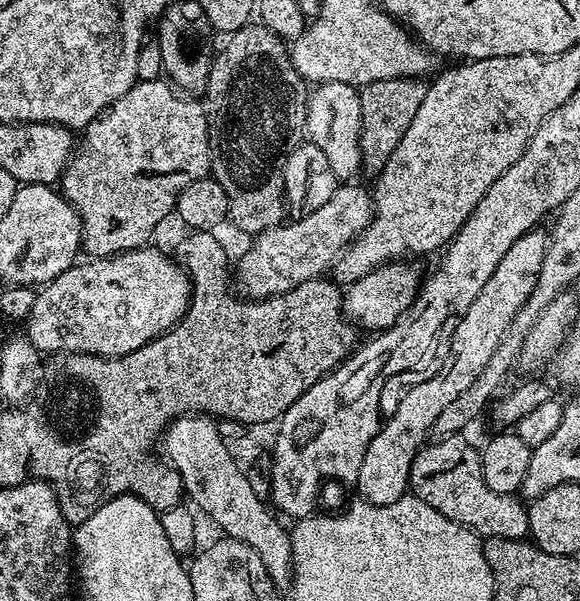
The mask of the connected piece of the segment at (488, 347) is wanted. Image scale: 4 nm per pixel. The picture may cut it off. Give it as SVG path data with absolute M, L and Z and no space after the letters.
M538 230L525 232L514 243L512 250L500 258L496 270L492 270L492 278L488 278L484 290L476 294L476 302L472 302L472 306L468 306L468 310L457 317L453 325L454 333L450 336L450 357L446 365L431 380L422 380L412 385L399 398L394 413L379 427L372 442L368 442L368 450L364 450L364 462L360 462L356 485L357 495L361 499L373 504L391 504L407 495L410 467L422 445L427 443L436 418L479 377L500 346L512 318L516 317L516 312L532 294L547 245L547 237L540 233Z

